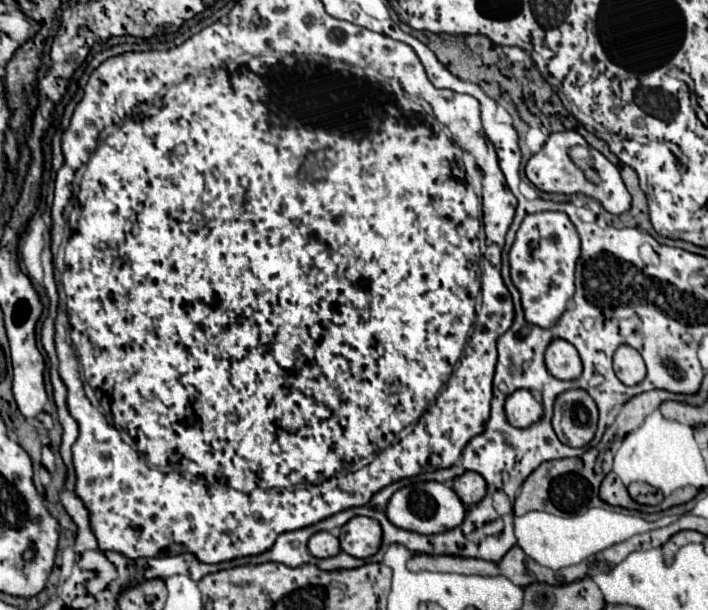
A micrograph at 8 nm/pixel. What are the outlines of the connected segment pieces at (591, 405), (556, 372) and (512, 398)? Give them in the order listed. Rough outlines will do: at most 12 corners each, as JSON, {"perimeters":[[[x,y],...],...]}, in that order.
{"perimeters":[[[584,389],[556,397],[552,427],[570,447],[592,441],[598,423]],[[564,339],[546,347],[546,367],[556,379],[582,375],[576,347]],[[530,391],[506,397],[508,423],[522,429],[542,417],[542,403]]]}

